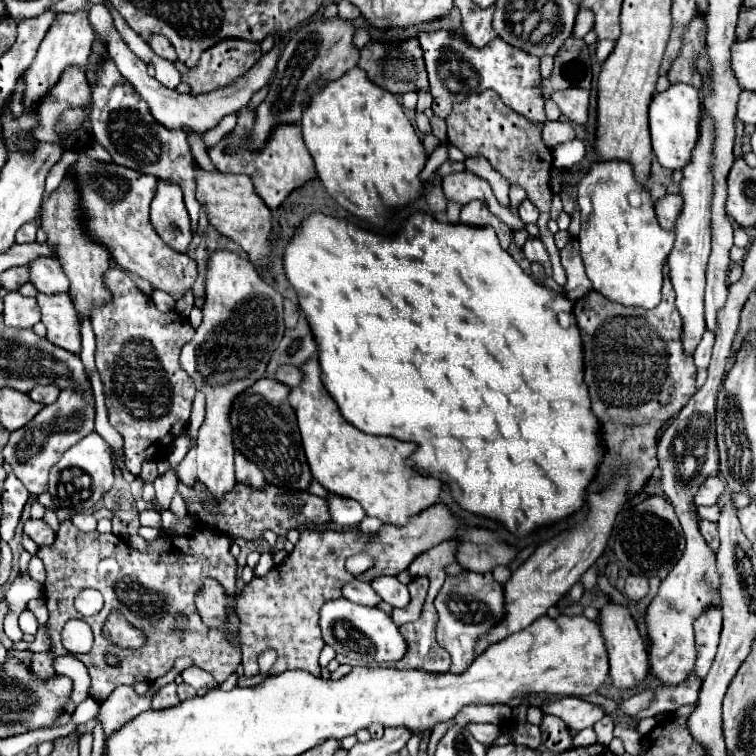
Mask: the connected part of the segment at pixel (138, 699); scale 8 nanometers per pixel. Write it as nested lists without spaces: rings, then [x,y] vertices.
[[[180,657],[180,659],[176,661],[176,667],[174,667],[168,675],[160,677],[158,681],[154,681],[154,683],[150,685],[150,689],[148,689],[146,695],[136,695],[136,691],[134,691],[132,687],[126,687],[126,685],[116,687],[116,689],[110,693],[110,697],[100,705],[100,711],[98,711],[98,717],[96,717],[98,723],[102,723],[104,739],[108,739],[108,735],[114,733],[116,729],[122,729],[122,723],[132,721],[132,717],[140,715],[140,711],[148,711],[154,693],[156,693],[158,689],[162,689],[166,683],[174,681],[174,677],[180,675],[180,671],[182,671],[184,667],[188,667],[188,665],[190,665],[190,659]]]

